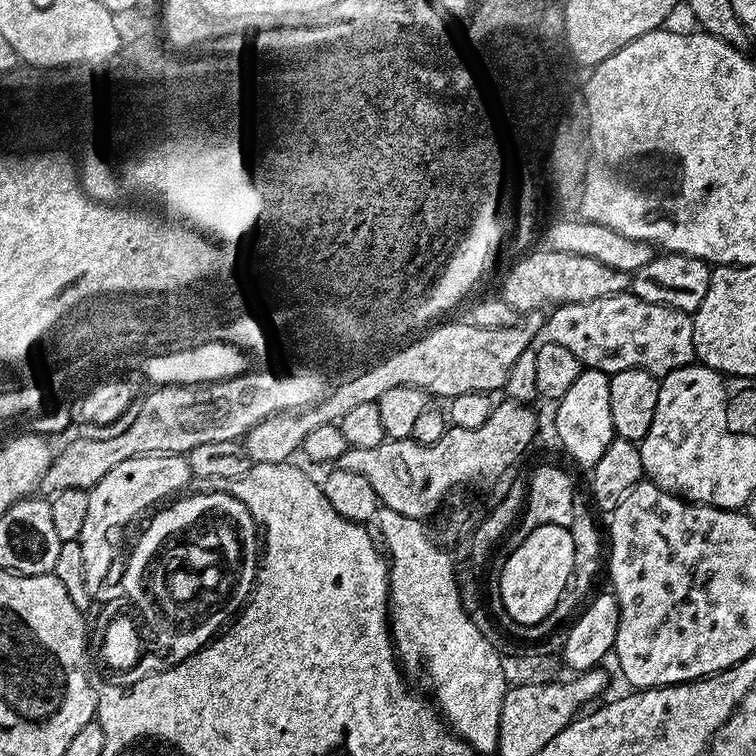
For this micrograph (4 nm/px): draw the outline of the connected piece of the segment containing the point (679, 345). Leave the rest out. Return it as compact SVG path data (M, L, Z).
M619 292L610 298L594 298L594 302L555 305L546 316L546 336L558 342L558 346L566 346L566 350L570 350L584 368L597 368L599 372L609 374L644 368L653 376L663 378L674 370L688 367L696 360L692 316L661 304L646 302L628 292Z

